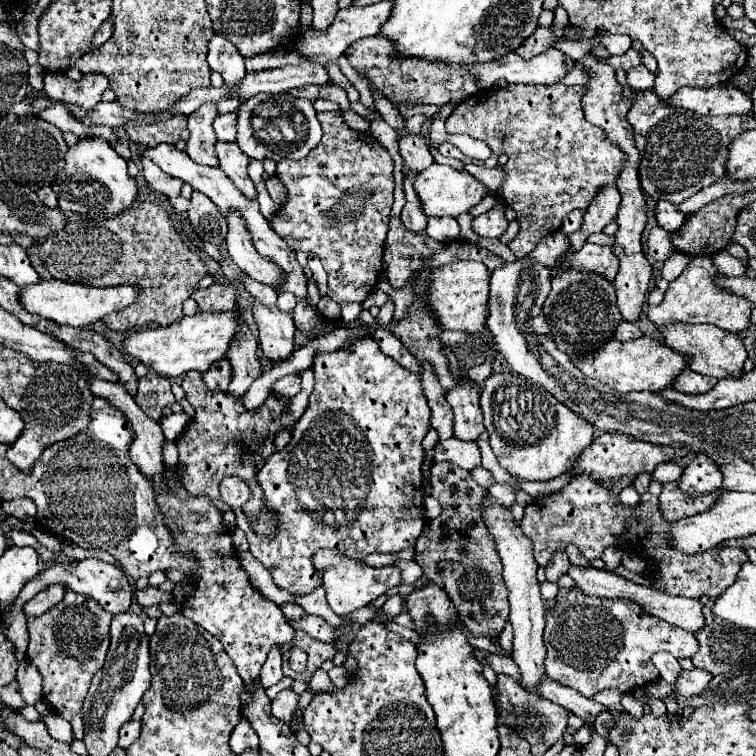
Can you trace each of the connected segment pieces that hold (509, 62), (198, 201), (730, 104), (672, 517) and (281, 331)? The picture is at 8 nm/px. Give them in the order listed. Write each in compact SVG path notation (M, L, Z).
M548 49L530 61L518 57L516 53L508 53L498 61L476 63L470 73L478 79L478 87L488 89L498 79L506 79L508 83L542 83L554 85L568 73L568 59L558 49Z
M198 191L192 193L188 217L190 217L194 231L198 233L202 241L208 241L216 247L224 245L226 233L228 233L226 217L222 217L222 213L214 209L214 203L204 193L198 193Z
M718 85L710 89L682 87L668 99L668 105L696 111L700 115L748 115L752 111L752 99L742 89L732 85Z
M670 481L664 483L664 489L660 493L660 511L664 515L664 519L668 521L678 521L690 515L698 515L706 509L712 509L716 499L726 493L726 489L718 489L714 493L704 493L698 497L690 497L688 493L682 493L678 481Z
M254 301L254 319L260 331L260 347L264 355L274 361L282 363L294 355L294 321L290 313L282 313L278 307L266 307Z

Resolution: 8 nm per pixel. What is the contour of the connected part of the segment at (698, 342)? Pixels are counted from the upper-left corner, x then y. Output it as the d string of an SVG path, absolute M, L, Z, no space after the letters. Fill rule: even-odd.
M668 325L666 329L658 329L664 343L672 347L674 351L690 357L690 369L696 373L704 373L716 379L724 379L728 375L740 375L742 363L748 357L746 349L736 333L726 333L724 329L718 329L716 325Z

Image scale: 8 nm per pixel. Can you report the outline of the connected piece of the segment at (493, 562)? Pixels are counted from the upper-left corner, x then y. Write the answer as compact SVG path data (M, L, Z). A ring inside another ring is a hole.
M434 463L430 483L432 495L442 505L442 513L428 521L422 537L416 541L414 559L424 569L424 575L448 593L458 609L460 621L474 637L498 637L508 623L510 605L494 537L490 537L482 521L482 501L486 501L488 491L472 479L470 471L450 463Z

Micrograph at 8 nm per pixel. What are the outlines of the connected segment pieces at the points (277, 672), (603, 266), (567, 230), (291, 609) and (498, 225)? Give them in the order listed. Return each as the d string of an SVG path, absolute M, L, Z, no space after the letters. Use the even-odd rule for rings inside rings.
M274 645L274 649L270 649L268 653L268 659L262 667L262 673L260 673L260 681L264 687L272 687L276 685L284 673L282 673L282 651L280 651L282 645Z
M584 243L584 247L570 259L574 269L588 269L602 273L606 279L614 279L618 273L618 257L614 255L612 245L594 245Z
M572 211L572 213L566 215L560 231L562 231L564 235L570 235L570 233L574 233L574 231L580 229L582 221L584 221L584 211Z
M284 603L284 605L282 605L282 611L284 611L284 615L286 615L288 619L292 619L292 621L298 621L300 617L306 615L304 609L302 609L298 603Z
M498 201L494 209L476 217L472 221L474 233L478 233L480 237L500 237L508 229L508 219L504 215L504 209L506 209L506 205L502 205L502 201Z

